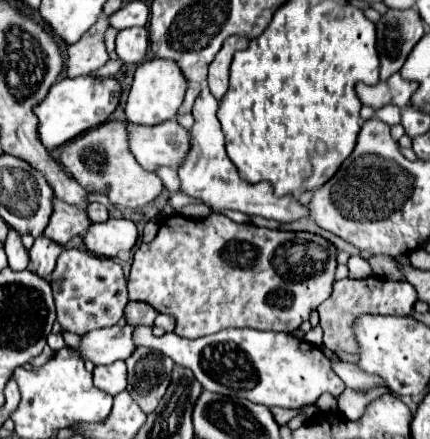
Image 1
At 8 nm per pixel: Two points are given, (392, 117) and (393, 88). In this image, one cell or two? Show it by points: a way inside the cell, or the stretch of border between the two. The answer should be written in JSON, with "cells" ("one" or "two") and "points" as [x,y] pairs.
{"cells":"two","points":[[375,110],[378,110],[380,107],[386,106],[387,104],[398,105],[398,107],[401,108]]}

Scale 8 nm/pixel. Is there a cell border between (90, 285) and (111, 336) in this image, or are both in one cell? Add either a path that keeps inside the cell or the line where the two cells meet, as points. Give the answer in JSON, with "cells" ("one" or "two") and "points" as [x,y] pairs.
{"cells":"two","points":[[81,336],[86,335],[86,333],[90,333],[90,331],[93,331],[94,329],[101,329],[104,327],[111,327],[117,325]]}

